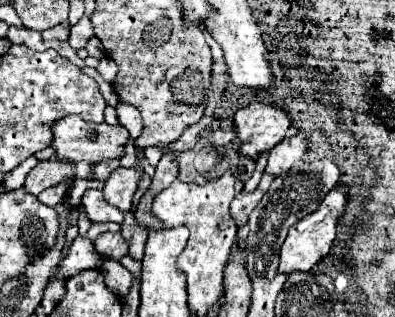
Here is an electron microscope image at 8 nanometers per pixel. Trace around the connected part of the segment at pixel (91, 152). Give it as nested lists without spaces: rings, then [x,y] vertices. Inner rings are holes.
[[[69,115],[69,117],[65,117],[53,125],[53,137],[55,139],[53,139],[51,147],[57,151],[57,157],[73,161],[73,163],[85,161],[89,165],[95,165],[95,163],[101,163],[107,159],[121,159],[125,155],[129,131],[121,125],[117,125],[117,127],[111,127],[107,123],[95,125],[95,123],[85,123],[77,115]]]

